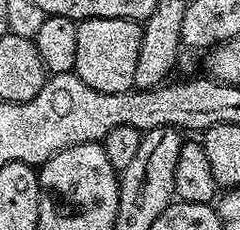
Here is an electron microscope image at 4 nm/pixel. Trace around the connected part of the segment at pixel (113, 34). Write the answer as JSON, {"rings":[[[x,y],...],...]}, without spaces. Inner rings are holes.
{"rings":[[[90,17],[87,21],[79,21],[74,72],[84,84],[101,93],[133,89],[141,38],[142,25],[137,21],[115,17]]]}

